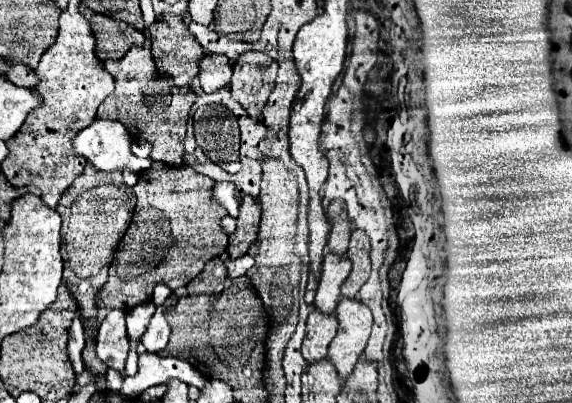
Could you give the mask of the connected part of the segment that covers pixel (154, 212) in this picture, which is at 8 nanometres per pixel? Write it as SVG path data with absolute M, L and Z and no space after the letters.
M154 162L150 169L140 173L134 185L136 209L132 223L116 249L110 277L98 293L100 319L110 309L130 311L150 301L152 289L158 283L170 289L184 287L204 269L208 255L222 255L226 251L228 235L220 229L220 219L228 211L210 199L212 185L212 179L192 169L169 167L162 162Z

